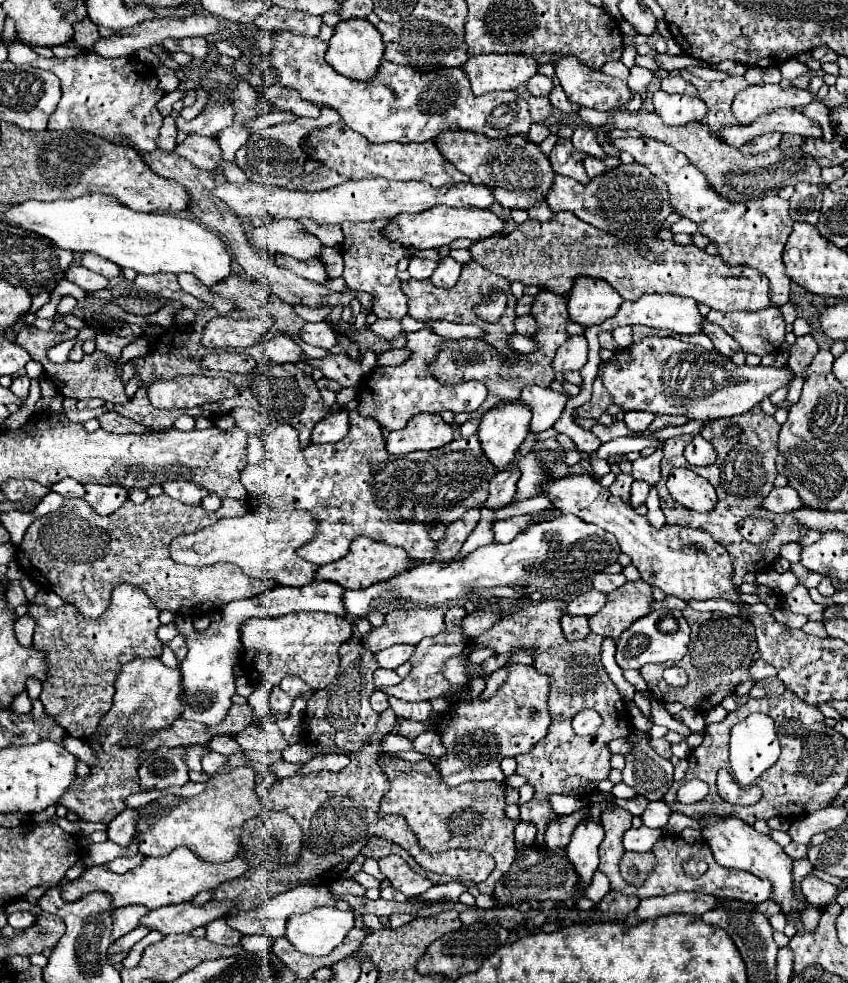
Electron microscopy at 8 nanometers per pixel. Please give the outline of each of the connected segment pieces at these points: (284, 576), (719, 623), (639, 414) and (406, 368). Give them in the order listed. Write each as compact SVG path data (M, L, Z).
M287 511L287 513L245 513L243 517L233 517L233 519L219 519L215 525L199 529L191 535L181 535L171 541L169 555L173 561L183 563L183 565L213 565L217 561L231 561L235 563L245 575L261 579L261 581L271 581L287 587L303 587L313 581L313 575L317 567L311 563L299 559L297 549L307 543L315 535L315 519L307 511Z
M691 607L683 609L683 617L687 619L691 627L691 643L689 651L683 661L679 661L679 667L687 671L689 683L685 687L671 687L663 679L663 667L661 665L645 665L641 667L641 675L649 685L649 691L655 699L667 703L677 701L685 707L693 707L703 711L709 703L709 709L717 707L727 695L735 691L735 687L749 677L749 665L753 661L753 653L757 653L757 641L755 641L755 627L747 617L731 617L719 611L713 613L701 613Z
M629 411L629 413L625 413L625 417L623 417L625 425L627 425L633 433L635 433L635 431L645 431L645 429L649 427L651 419L655 419L655 415L643 413L643 411Z
M431 329L407 333L407 349L413 351L413 357L399 367L377 367L369 377L363 379L359 387L359 415L373 417L381 423L383 429L395 431L403 429L405 423L409 423L409 419L413 419L419 413L473 413L487 397L487 389L483 383L467 381L455 387L445 387L429 373L429 363L443 343L445 339L435 335Z

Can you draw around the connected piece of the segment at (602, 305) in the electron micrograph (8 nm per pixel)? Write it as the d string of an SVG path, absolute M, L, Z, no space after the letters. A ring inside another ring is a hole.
M579 277L575 287L569 293L567 309L569 319L579 323L583 329L591 325L601 325L605 319L613 317L619 311L623 299L607 281Z

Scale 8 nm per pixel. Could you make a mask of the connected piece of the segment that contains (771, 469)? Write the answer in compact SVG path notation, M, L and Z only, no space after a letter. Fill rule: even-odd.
M753 409L749 413L741 415L743 421L739 421L743 425L743 435L727 439L723 433L727 429L727 425L733 425L733 421L729 419L717 419L707 423L701 429L701 435L713 445L715 453L717 453L717 461L709 467L693 467L687 463L687 459L683 457L683 449L685 445L691 443L693 435L681 435L681 437L673 437L665 441L663 447L663 461L661 461L661 481L657 483L657 493L661 499L661 509L665 513L665 523L667 525L679 525L679 527L695 527L695 529L703 529L707 533L711 533L711 537L723 545L727 549L727 553L731 555L731 563L733 563L733 583L735 587L741 585L741 579L745 573L753 571L765 571L769 569L775 559L779 557L779 547L783 543L789 541L797 541L799 539L799 525L795 523L793 515L767 515L765 509L761 507L761 501L769 495L769 491L773 489L773 481L777 477L777 467L775 467L775 457L777 457L777 437L779 437L779 423L775 423L775 419L771 415L761 413L759 409ZM671 467L685 467L695 471L697 475L703 475L717 491L717 505L713 507L713 511L709 513L695 513L695 511L687 511L683 505L677 505L673 501L673 497L665 489L667 483L667 475L671 473ZM745 517L765 517L769 521L773 521L775 525L775 533L777 533L777 543L749 543L747 539L743 539L737 531L737 523Z

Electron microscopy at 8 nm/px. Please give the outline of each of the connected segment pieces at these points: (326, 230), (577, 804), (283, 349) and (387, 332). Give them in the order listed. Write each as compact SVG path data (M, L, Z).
M303 219L301 221L305 225L305 229L309 233L313 233L317 239L323 241L323 245L333 245L333 247L341 247L343 243L343 231L341 231L341 225L321 225L321 223L315 223L315 221L307 221Z
M551 795L549 805L551 805L553 813L557 813L557 815L571 815L571 813L579 811L581 807L585 807L585 803L581 799L567 797L567 795Z
M275 335L267 347L265 347L265 355L275 361L275 363L295 363L295 361L303 361L301 357L301 347L297 343L293 343L289 337L285 335Z
M377 319L373 325L371 325L373 333L377 333L379 337L391 341L391 339L397 339L399 335L403 335L403 329L401 329L401 323L397 319Z

